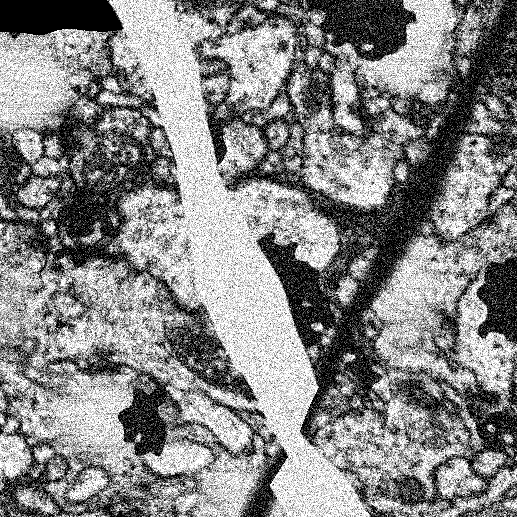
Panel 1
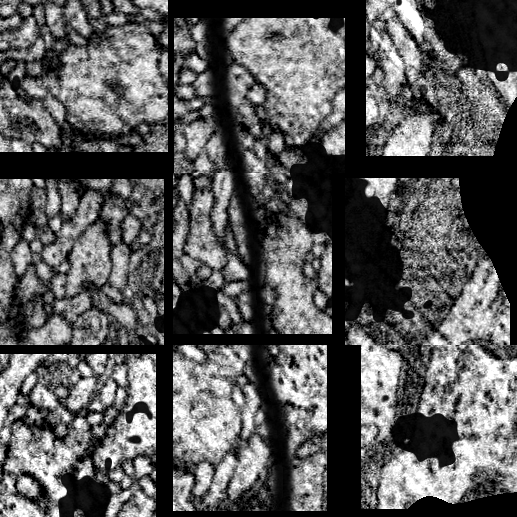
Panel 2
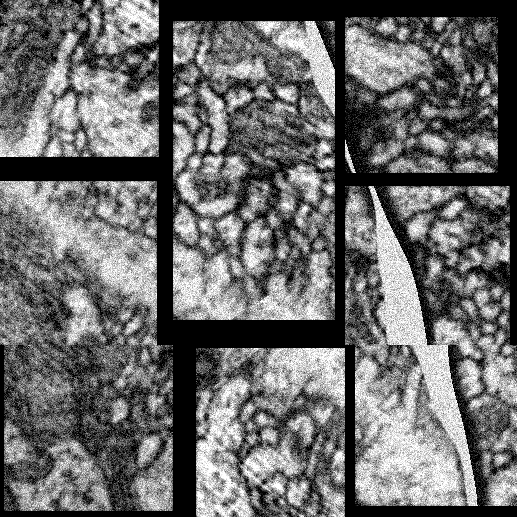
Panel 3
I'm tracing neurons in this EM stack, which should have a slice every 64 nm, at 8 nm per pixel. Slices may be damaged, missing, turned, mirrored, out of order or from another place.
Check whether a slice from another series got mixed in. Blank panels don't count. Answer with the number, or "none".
1

